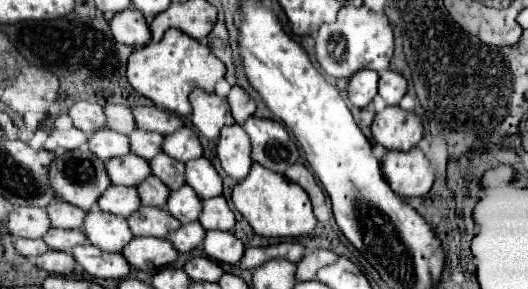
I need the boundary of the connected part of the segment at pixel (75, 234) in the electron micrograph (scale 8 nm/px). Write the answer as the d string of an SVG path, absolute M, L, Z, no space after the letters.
M50 228L48 234L42 238L52 250L66 250L72 252L74 246L86 242L86 234L80 230L62 230L62 228Z

